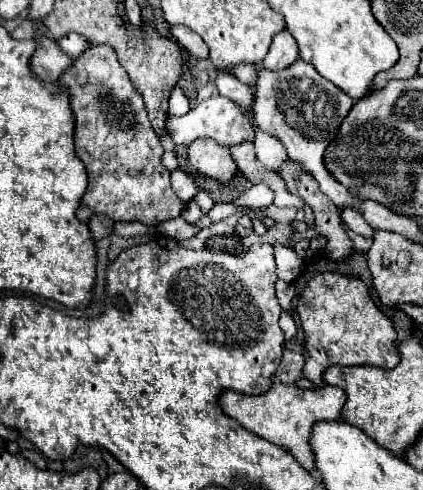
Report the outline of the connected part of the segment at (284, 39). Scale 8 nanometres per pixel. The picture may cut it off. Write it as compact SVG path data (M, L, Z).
M284 29L272 39L272 45L270 45L268 55L264 57L262 65L264 65L264 69L276 71L276 69L284 69L284 67L292 65L296 59L298 59L296 39L288 33L288 29Z

